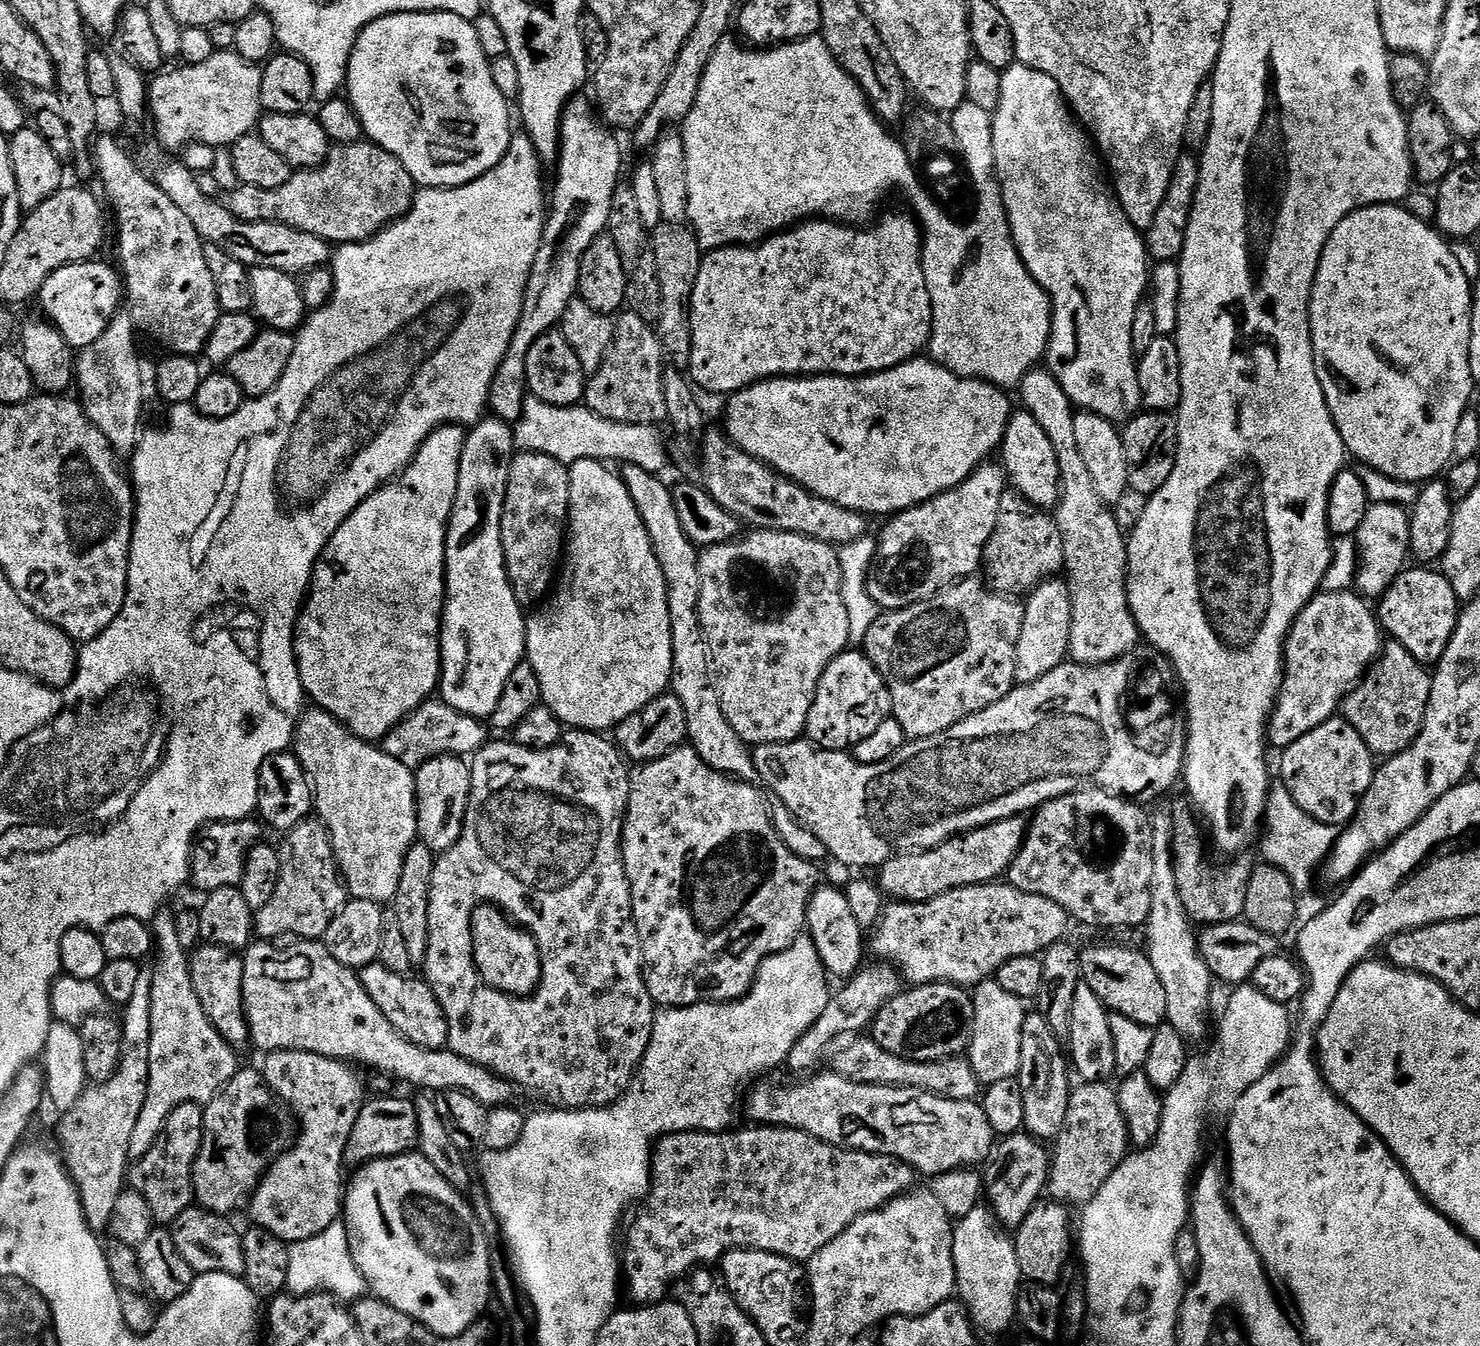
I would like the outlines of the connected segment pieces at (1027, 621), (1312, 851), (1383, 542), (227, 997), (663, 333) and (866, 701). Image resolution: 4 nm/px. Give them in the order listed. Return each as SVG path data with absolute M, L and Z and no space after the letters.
M1060 578L1040 581L1023 601L1022 634L1018 634L1016 679L1020 684L1033 684L1038 678L1050 674L1069 659L1071 630L1071 592Z
M1282 782L1275 783L1268 793L1264 819L1264 860L1280 868L1291 878L1297 893L1304 894L1312 886L1313 870L1327 859L1334 843L1333 829L1306 814Z
M1369 503L1362 526L1354 533L1358 559L1354 573L1354 588L1365 598L1379 598L1405 571L1410 560L1410 512L1400 504Z
M213 944L197 947L190 956L190 978L194 986L194 994L198 994L198 1002L202 1010L206 1010L206 1018L210 1018L212 1025L222 1034L222 1038L233 1050L249 1047L250 1025L248 1013L244 1007L244 958L239 951L230 948L219 948Z
M661 222L651 233L651 239L654 254L657 255L658 282L661 283L658 335L671 367L684 370L692 357L692 327L688 321L688 311L692 309L694 282L698 282L702 249L696 241L696 233L684 224Z
M846 650L838 654L826 666L822 678L818 682L818 690L814 694L814 706L810 706L810 718L806 729L806 736L817 748L826 748L829 752L843 752L850 750L862 738L874 734L874 729L886 719L886 697L888 683L884 676L874 666L874 662L863 651Z

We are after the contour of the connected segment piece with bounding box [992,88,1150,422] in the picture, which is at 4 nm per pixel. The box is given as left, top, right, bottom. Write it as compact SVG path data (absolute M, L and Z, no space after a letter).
M1006 88L1006 98L1000 99L1000 106L992 117L994 158L996 159L996 170L1000 177L1000 188L1004 191L1004 207L1008 209L1008 224L1012 227L1012 241L1015 242L1016 249L1024 260L1024 265L1028 267L1028 272L1044 288L1052 301L1052 337L1048 339L1047 367L1052 375L1059 380L1077 409L1093 412L1113 422L1127 421L1142 404L1140 399L1138 354L1134 350L1132 331L1134 330L1134 310L1138 310L1141 300L1145 299L1144 287L1147 284L1149 287L1150 284L1150 257L1145 237L1142 235L1141 229L1132 224L1130 218L1124 213L1120 199L1117 198L1113 185L1106 175L1101 153L1094 147L1094 141L1084 125L1079 124L1074 130L1072 130L1072 126L1064 126L1064 132L1060 132L1054 126L1056 120L1046 118L1044 122L1038 124L1038 122L1034 122L1032 114L1028 116L1028 114L1010 110L1010 106L1006 104L1008 100L1010 100L1010 90Z

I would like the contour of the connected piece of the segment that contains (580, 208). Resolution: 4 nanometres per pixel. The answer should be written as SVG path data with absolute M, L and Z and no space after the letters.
M577 94L568 101L560 119L560 155L554 165L556 185L550 188L550 211L544 222L544 233L538 246L538 254L534 258L534 266L530 270L530 278L526 282L526 294L522 302L522 314L518 318L518 326L514 330L514 338L510 338L510 346L494 374L492 389L488 395L490 412L496 418L518 418L524 409L526 399L526 354L530 354L530 346L542 338L542 334L553 331L560 319L566 314L566 306L577 299L580 287L580 263L590 250L590 246L607 229L610 218L611 202L620 176L620 144L616 141L617 133L604 123L594 107L593 101Z

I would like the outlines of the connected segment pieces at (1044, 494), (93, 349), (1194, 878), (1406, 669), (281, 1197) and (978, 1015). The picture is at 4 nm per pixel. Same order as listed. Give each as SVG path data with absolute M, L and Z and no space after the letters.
M1027 410L1013 411L1004 435L1003 452L1004 468L1012 479L1011 487L1023 494L1036 508L1055 509L1061 501L1058 454L1055 453L1055 447L1047 437L1046 430L1042 430L1038 419Z
M120 310L113 317L106 330L102 331L102 338L98 338L89 348L83 349L74 360L74 388L78 399L84 406L84 412L98 426L100 433L110 442L110 446L121 457L131 457L140 442L142 427L140 419L144 416L144 368L140 365L140 352L136 349L138 331L131 314L127 310Z
M1188 812L1175 813L1170 835L1172 863L1176 865L1178 894L1182 898L1184 911L1196 922L1240 920L1246 906L1246 888L1252 877L1254 860L1240 854L1229 859L1232 860L1229 864L1211 864L1204 853L1204 840L1200 837L1200 828Z
M1388 642L1372 660L1359 683L1343 697L1342 714L1349 724L1355 725L1377 757L1387 758L1406 750L1418 738L1431 689L1429 669L1418 663L1406 646Z
M276 1051L267 1053L264 1060L266 1060L266 1062L264 1064L264 1068L262 1067L262 1075L265 1084L267 1084L273 1095L276 1096L281 1103L286 1102L290 1104L291 1108L298 1114L302 1128L300 1130L300 1138L298 1142L288 1152L284 1153L277 1161L275 1159L271 1163L271 1166L267 1169L265 1176L250 1198L248 1211L250 1210L250 1216L252 1218L251 1223L255 1227L266 1229L268 1233L274 1234L274 1236L279 1240L288 1245L292 1245L298 1241L308 1240L314 1235L322 1233L322 1231L328 1229L330 1225L336 1222L343 1213L344 1195L346 1190L344 1185L342 1186L342 1168L344 1164L346 1165L346 1155L350 1134L353 1133L358 1114L361 1112L366 1103L366 1095L364 1096L364 1086L361 1080L350 1068L352 1066L337 1057L318 1055L316 1052L308 1051Z
M986 978L975 987L973 993L972 1038L966 1056L970 1061L979 1083L990 1085L994 1082L1015 1077L1021 1066L1022 1026L1028 1016L1023 999L1011 994L997 979Z

